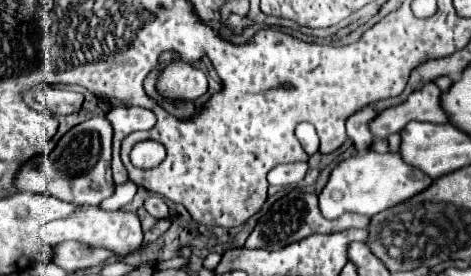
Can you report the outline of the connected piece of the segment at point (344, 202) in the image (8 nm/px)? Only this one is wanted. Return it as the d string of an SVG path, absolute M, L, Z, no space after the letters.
M369 150L365 154L357 154L339 162L339 166L331 172L327 186L319 194L319 210L327 218L339 218L345 212L375 216L387 208L409 200L411 196L421 194L431 184L433 178L429 178L419 168L403 162L399 152L379 154L375 150Z

